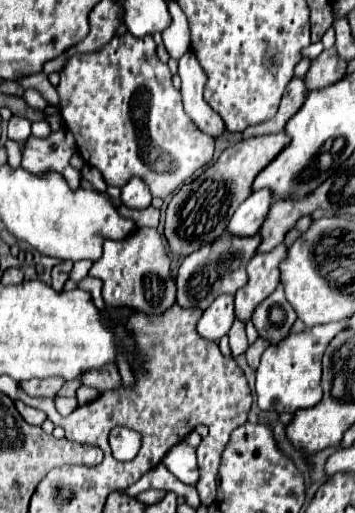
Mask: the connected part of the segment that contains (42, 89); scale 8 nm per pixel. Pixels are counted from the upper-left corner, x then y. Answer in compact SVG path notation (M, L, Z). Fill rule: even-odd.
M37 73L37 75L29 75L29 77L23 77L19 81L19 85L23 89L37 89L53 107L59 107L59 95L55 91L55 87L49 83L47 75L45 73Z

